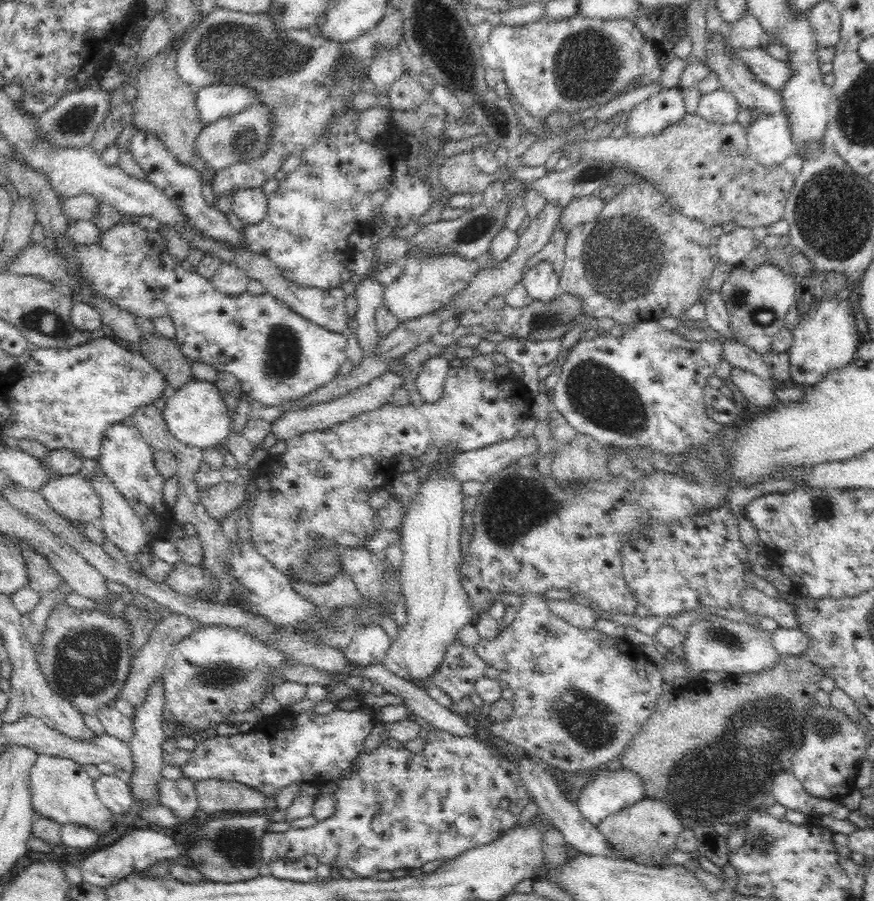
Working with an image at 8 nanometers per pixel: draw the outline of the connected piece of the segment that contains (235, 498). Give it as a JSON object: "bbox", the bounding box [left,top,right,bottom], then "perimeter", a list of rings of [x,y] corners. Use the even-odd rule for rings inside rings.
{"bbox":[199,481,248,522],"perimeter":[[[222,481],[219,485],[199,492],[199,500],[206,514],[218,522],[222,522],[230,512],[236,512],[248,496],[242,482],[232,484]]]}

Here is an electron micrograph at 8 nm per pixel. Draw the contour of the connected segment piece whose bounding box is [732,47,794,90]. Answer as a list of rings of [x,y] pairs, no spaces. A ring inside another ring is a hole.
[[[762,47],[748,50],[732,48],[732,53],[750,67],[754,77],[774,90],[781,90],[789,76],[794,74],[790,63],[773,58]]]

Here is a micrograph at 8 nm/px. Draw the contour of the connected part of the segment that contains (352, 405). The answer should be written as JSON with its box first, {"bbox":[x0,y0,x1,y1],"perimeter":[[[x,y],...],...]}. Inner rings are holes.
{"bbox":[271,371,403,442],"perimeter":[[[386,371],[368,384],[351,390],[344,396],[333,398],[328,402],[316,403],[304,408],[286,411],[280,418],[271,422],[271,432],[278,440],[286,440],[287,442],[304,432],[326,430],[332,425],[349,421],[358,415],[380,408],[384,403],[392,402],[393,392],[401,387],[403,387],[403,377],[399,375],[398,371]]]}

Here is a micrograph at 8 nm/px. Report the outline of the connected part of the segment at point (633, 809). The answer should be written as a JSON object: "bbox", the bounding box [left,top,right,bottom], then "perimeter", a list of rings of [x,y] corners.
{"bbox":[596,797,683,867],"perimeter":[[[648,797],[607,816],[602,822],[598,822],[596,827],[622,858],[657,867],[666,866],[663,864],[663,858],[667,852],[676,849],[676,838],[683,831],[681,820],[665,802]]]}

